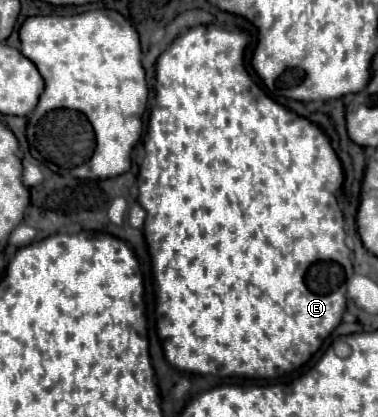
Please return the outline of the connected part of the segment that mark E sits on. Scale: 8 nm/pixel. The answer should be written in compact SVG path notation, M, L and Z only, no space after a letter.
M200 25L184 35L176 37L172 45L156 61L156 103L160 111L154 111L148 119L148 139L144 141L144 161L136 185L140 189L140 205L146 209L144 237L148 243L148 253L152 259L154 289L142 295L146 329L158 331L162 351L170 363L200 375L216 377L250 377L250 379L280 379L300 369L310 361L310 357L320 349L324 339L340 323L346 309L346 297L342 285L348 275L352 275L352 263L348 259L348 247L344 243L344 221L338 209L334 191L342 185L342 165L320 127L298 117L296 113L274 103L266 93L252 81L244 69L244 47L248 45L248 35L242 31L216 29L214 25Z

